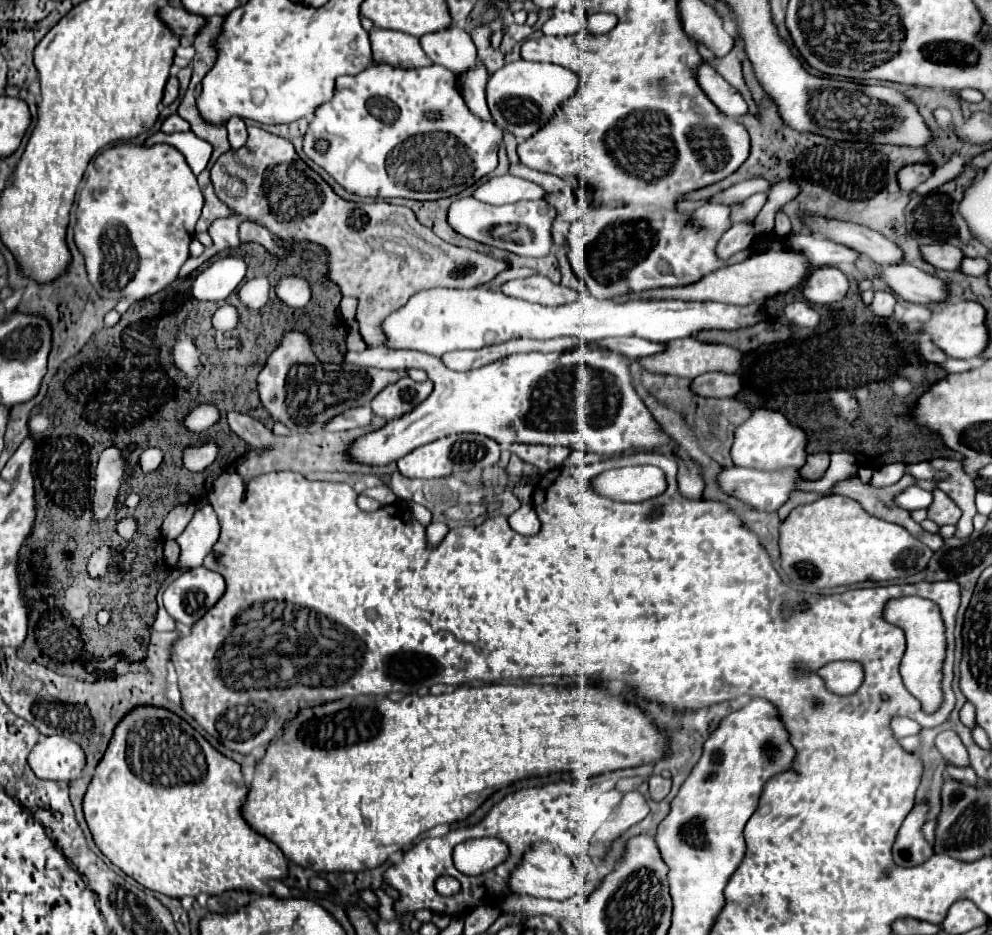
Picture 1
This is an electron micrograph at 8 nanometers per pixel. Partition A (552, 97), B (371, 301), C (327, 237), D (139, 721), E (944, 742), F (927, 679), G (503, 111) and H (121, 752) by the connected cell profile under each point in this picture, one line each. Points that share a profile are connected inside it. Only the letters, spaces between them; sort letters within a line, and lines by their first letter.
A G
B C
D H
E
F

